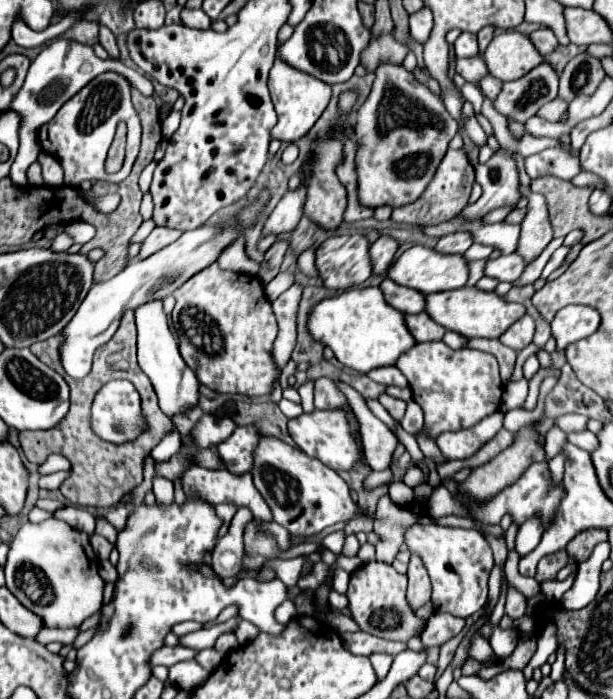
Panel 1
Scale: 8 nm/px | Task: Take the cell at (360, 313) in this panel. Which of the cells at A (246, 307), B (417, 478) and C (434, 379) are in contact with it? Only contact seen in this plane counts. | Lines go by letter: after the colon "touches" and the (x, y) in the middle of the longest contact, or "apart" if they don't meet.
A: apart
B: apart
C: touches (404, 353)

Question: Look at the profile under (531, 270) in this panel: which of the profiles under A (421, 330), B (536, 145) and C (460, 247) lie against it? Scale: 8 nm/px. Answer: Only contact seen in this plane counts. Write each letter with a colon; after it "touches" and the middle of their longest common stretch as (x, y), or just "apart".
A: apart
B: apart
C: apart

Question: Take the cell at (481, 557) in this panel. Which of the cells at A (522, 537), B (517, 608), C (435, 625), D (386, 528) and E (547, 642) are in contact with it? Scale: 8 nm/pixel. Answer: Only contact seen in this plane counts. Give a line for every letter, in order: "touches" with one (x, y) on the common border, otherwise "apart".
A: apart
B: apart
C: touches (450, 613)
D: touches (405, 531)
E: apart

